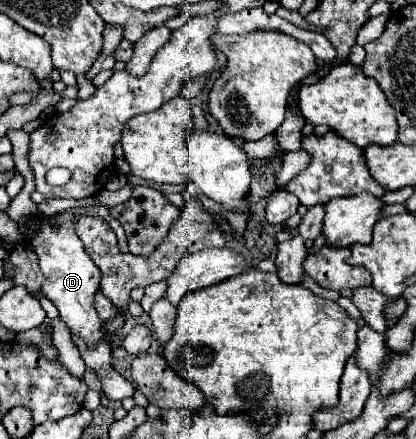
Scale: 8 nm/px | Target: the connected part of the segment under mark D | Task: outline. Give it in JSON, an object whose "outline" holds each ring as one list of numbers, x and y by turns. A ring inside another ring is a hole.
{"outline":[[76,210,62,212,50,218,38,218,40,232,30,240,30,246,38,254,40,268,46,276,42,292,54,302,54,306,60,312,60,320,68,326,68,330,76,334,80,340,84,340,86,346,94,348,96,344,108,338,104,320,100,320,92,302,94,294,100,288,100,268,96,268,90,256,84,252,84,244,74,232,74,222,72,222,74,216,78,216]]}

